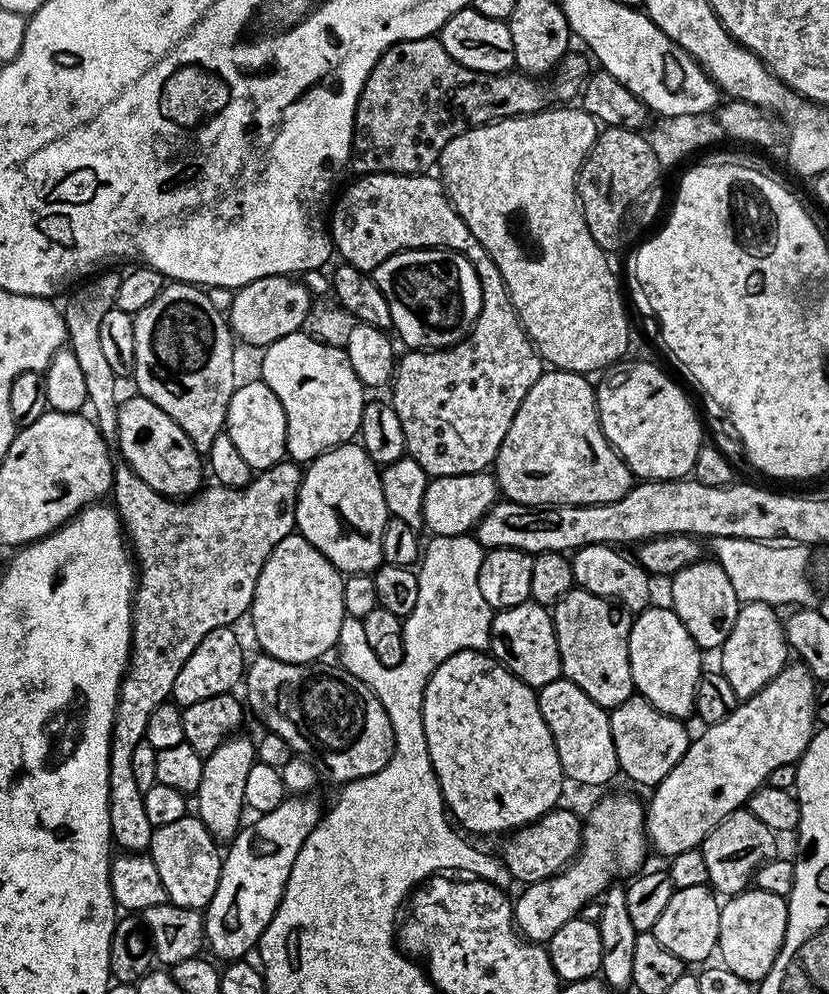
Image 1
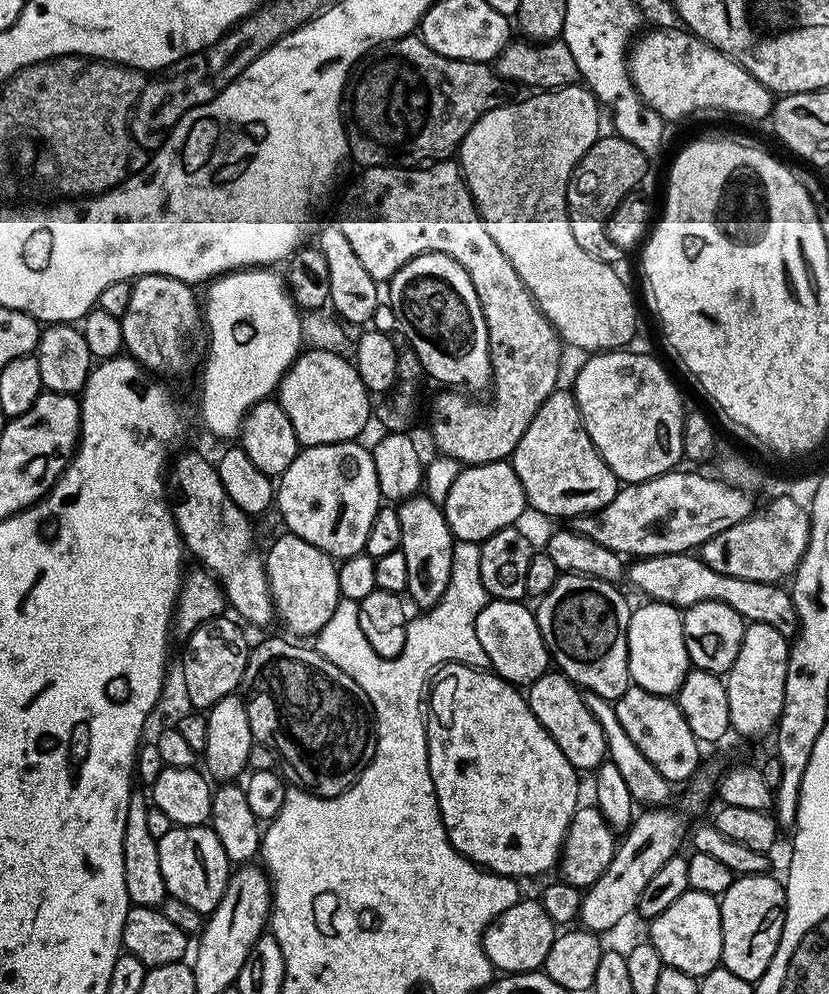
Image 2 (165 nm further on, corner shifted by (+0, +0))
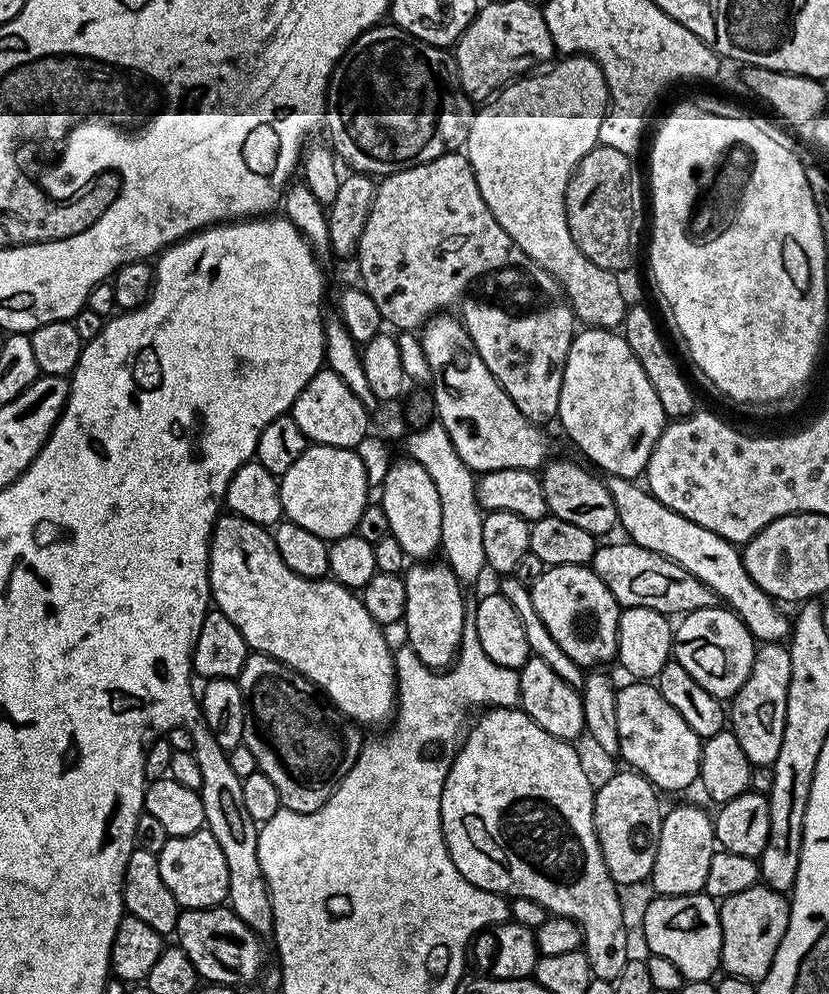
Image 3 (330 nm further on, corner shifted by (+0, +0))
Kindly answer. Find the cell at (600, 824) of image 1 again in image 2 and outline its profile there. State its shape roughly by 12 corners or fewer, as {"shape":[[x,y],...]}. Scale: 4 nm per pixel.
{"shape":[[521,898],[484,929],[484,953],[504,974],[535,972],[558,925]]}

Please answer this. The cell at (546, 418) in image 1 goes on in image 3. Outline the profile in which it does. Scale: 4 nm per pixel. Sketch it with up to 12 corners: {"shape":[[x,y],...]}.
{"shape":[[552,458],[540,481],[549,513],[604,538],[618,524],[595,471]]}

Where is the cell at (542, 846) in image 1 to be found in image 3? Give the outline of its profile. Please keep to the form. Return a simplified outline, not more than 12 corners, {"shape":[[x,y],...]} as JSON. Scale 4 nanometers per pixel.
{"shape":[[614,773],[594,830],[617,886],[651,877],[664,821],[656,785]]}

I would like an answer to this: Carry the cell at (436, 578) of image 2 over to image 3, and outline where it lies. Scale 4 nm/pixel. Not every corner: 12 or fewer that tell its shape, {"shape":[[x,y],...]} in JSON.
{"shape":[[447,563],[403,573],[407,647],[426,667],[455,661],[462,581]]}

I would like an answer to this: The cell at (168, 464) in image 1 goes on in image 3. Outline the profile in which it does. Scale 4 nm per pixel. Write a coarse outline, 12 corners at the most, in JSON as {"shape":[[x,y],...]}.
{"shape":[[212,528],[215,611],[341,717],[396,707],[396,658],[353,589],[294,574],[269,529]]}

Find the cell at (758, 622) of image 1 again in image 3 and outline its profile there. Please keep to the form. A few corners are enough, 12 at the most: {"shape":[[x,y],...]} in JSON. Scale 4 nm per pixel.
{"shape":[[780,642],[754,654],[730,701],[730,730],[753,765],[782,747],[790,654]]}

